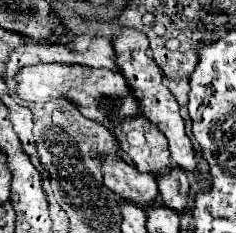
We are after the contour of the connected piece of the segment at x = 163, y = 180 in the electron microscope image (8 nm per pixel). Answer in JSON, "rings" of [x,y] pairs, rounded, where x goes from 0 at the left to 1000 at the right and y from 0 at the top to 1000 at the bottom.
{"rings":[[[737,708],[703,751],[661,751],[669,820],[703,888],[737,906],[771,906],[797,845],[797,760],[788,734],[754,708]]]}

